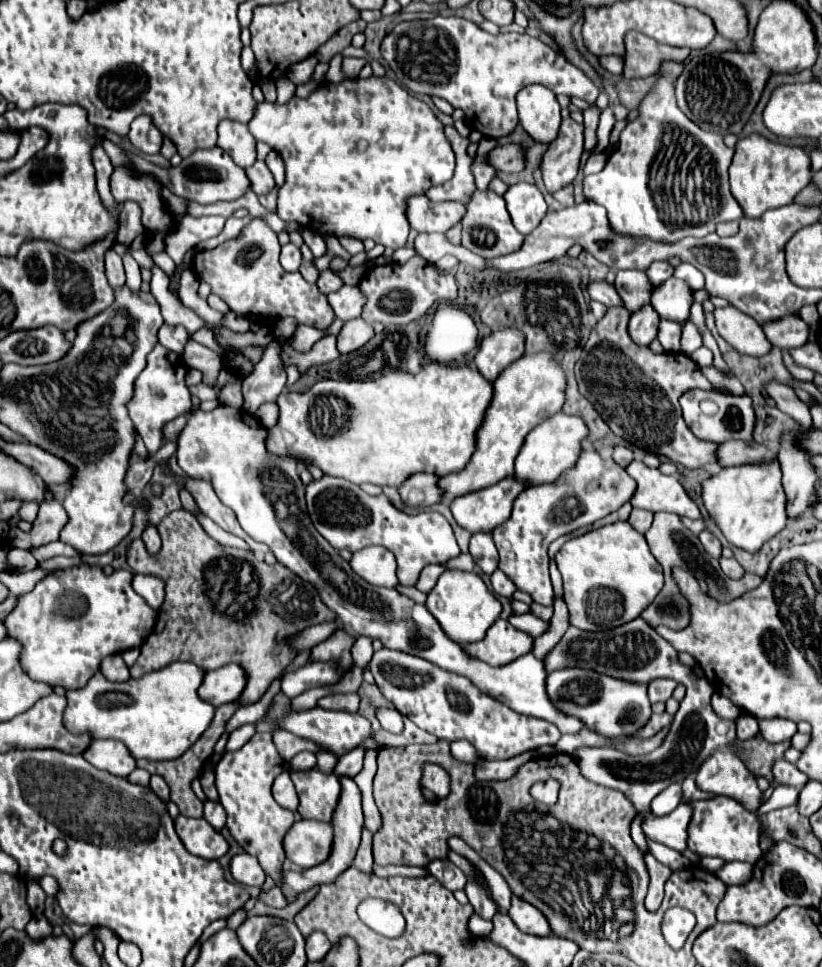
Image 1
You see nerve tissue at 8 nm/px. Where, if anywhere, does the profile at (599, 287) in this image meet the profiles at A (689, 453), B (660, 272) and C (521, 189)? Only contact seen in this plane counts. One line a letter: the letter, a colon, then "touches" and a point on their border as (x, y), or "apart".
A: touches (614, 305)
B: apart
C: apart

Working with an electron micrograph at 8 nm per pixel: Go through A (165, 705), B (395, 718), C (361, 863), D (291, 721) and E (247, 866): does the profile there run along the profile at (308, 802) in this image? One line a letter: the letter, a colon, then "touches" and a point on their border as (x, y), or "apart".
A: apart
B: apart
C: apart
D: apart
E: apart

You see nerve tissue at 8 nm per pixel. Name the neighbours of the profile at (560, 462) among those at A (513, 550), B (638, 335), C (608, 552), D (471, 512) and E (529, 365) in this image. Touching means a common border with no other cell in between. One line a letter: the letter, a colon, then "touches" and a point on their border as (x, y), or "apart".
A: touches (560, 474)
B: apart
C: apart
D: touches (519, 481)
E: touches (525, 437)

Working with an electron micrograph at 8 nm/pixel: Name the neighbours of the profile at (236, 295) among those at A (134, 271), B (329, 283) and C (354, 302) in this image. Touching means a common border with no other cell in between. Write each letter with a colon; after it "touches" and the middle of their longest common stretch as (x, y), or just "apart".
A: apart
B: touches (320, 290)
C: touches (331, 307)

